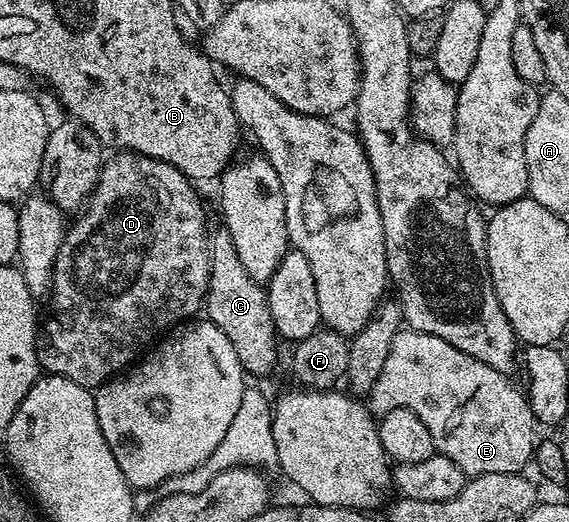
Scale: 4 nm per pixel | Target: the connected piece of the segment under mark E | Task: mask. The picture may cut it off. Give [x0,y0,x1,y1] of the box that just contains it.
[367,330,535,478]

